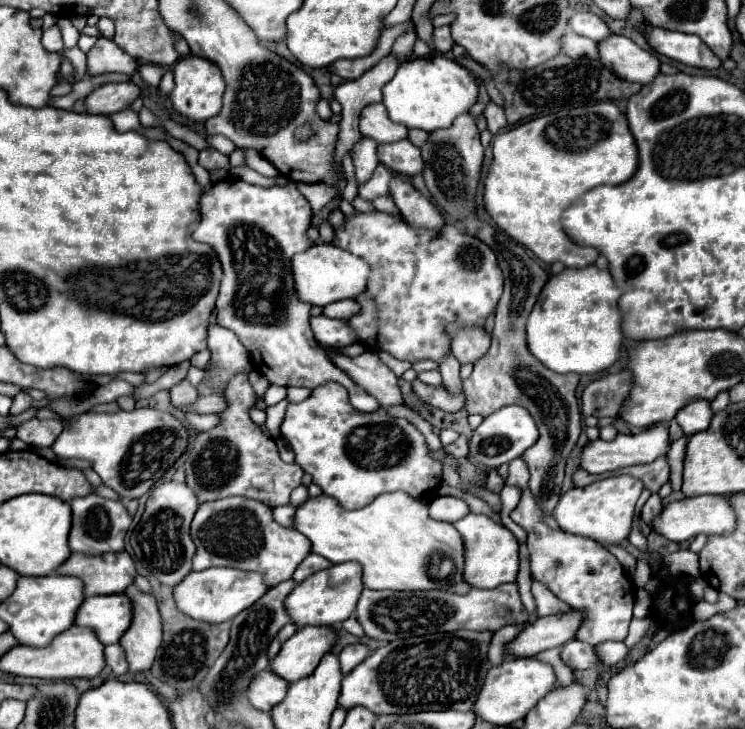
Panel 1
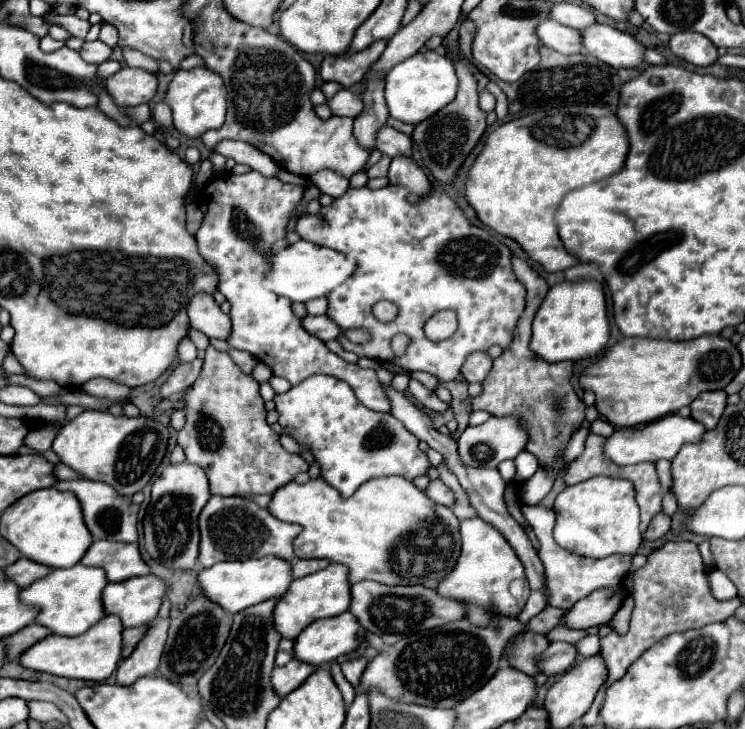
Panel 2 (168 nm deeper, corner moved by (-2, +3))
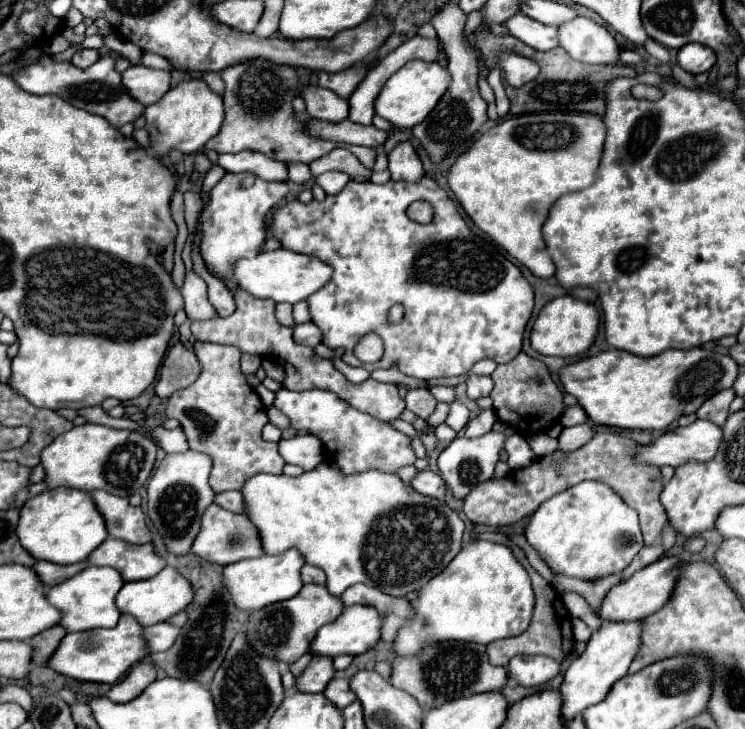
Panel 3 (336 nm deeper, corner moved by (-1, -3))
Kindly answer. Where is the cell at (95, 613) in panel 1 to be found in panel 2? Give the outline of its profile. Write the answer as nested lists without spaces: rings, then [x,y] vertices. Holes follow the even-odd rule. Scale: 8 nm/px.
[[[154,574],[128,578],[128,582],[110,582],[104,588],[104,610],[120,616],[124,628],[152,622],[166,598],[168,582]]]

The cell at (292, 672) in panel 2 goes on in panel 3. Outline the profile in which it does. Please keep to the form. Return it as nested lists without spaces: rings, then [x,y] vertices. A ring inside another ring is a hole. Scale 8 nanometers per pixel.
[[[317,656],[307,664],[303,674],[295,680],[295,688],[297,692],[323,692],[333,676],[335,676],[333,660]]]

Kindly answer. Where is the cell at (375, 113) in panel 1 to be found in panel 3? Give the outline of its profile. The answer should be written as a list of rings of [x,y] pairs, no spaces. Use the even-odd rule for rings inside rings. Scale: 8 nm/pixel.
[[[309,86],[301,94],[307,104],[307,112],[325,122],[341,122],[349,116],[349,102],[341,96],[335,96],[335,92],[319,88],[319,86]]]

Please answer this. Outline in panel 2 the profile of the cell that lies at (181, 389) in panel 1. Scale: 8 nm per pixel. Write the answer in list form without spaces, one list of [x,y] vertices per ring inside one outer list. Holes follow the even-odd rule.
[[[196,358],[194,362],[178,364],[160,388],[162,398],[170,398],[174,394],[180,394],[180,392],[188,390],[194,384],[194,380],[200,376],[200,370],[202,370],[202,360],[200,358]]]

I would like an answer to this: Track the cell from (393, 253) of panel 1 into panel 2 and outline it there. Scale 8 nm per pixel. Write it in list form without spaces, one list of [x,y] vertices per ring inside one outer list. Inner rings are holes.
[[[388,184],[380,190],[372,190],[368,186],[362,188],[350,186],[344,196],[334,198],[330,206],[322,206],[318,214],[302,214],[296,220],[296,232],[300,238],[338,250],[346,258],[352,258],[352,262],[356,262],[356,274],[352,274],[352,278],[348,278],[344,286],[338,286],[336,290],[332,290],[332,294],[328,294],[326,316],[332,318],[340,326],[340,330],[366,328],[372,334],[372,340],[364,346],[358,346],[352,344],[346,336],[340,336],[336,340],[342,344],[344,350],[354,352],[360,358],[396,362],[408,372],[422,370],[434,374],[440,382],[452,382],[458,378],[460,366],[464,366],[468,354],[488,350],[494,344],[502,348],[510,346],[516,322],[526,302],[524,286],[516,280],[514,272],[510,272],[512,252],[488,230],[470,224],[464,212],[458,208],[458,204],[442,188],[432,186],[428,196],[420,198],[418,204],[410,204],[406,200],[406,190],[396,184]],[[378,300],[390,300],[398,306],[400,312],[394,322],[384,324],[374,318],[372,306]],[[440,310],[454,310],[458,314],[458,330],[448,340],[432,342],[424,336],[424,324],[432,314]],[[394,334],[408,334],[412,338],[408,352],[400,358],[394,356],[390,348],[390,340]]]

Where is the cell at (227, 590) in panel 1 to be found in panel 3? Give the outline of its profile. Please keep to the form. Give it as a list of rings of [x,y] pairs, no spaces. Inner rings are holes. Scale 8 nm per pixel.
[[[295,550],[283,552],[279,556],[269,556],[263,554],[261,558],[251,558],[251,560],[241,560],[235,564],[229,564],[223,568],[223,588],[229,592],[231,602],[243,610],[243,612],[257,612],[269,604],[287,600],[299,592],[303,586],[299,570],[305,564],[303,558]]]

